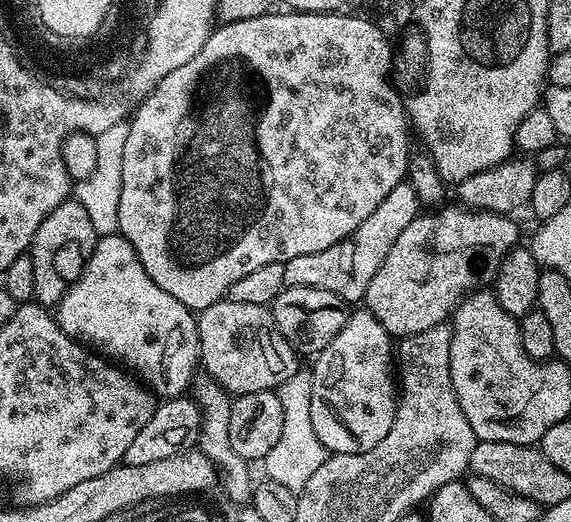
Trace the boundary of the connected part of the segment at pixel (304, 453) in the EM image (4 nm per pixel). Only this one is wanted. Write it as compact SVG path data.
M301 367L292 378L280 383L276 390L280 399L280 408L284 410L284 427L280 439L272 451L263 457L260 465L266 468L265 476L283 487L300 491L308 479L320 468L328 456L328 451L320 439L316 439L316 430L312 427L312 372Z

